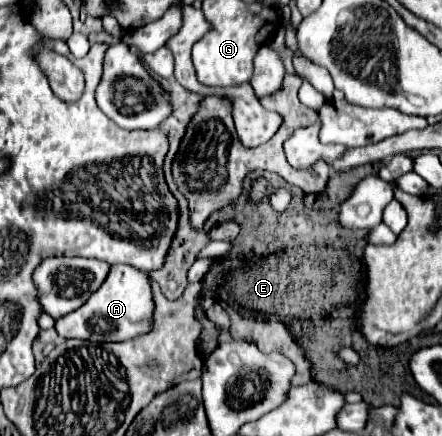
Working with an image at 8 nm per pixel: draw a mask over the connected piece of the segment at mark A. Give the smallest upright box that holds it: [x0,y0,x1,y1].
[55,264,153,342]

